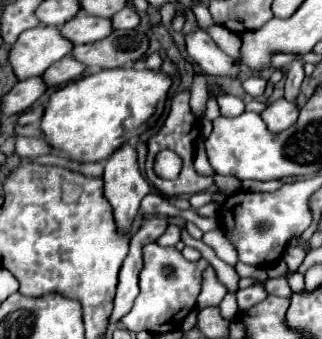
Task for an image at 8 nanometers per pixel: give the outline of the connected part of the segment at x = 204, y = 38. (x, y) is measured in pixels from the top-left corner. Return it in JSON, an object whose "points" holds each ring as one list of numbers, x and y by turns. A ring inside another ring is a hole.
{"points":[[194,31,184,35,184,49,186,49,186,55,198,67,202,67,204,73,228,75,228,77,236,77,238,73,236,59,222,53,218,45,210,39,210,35,204,31]]}

